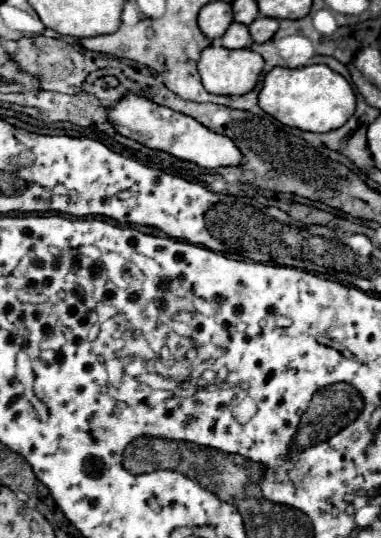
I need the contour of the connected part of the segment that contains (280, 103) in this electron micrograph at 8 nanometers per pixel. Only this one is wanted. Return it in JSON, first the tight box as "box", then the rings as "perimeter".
{"box":[260,64,356,132],"perimeter":[[[314,64],[304,68],[274,68],[266,74],[260,96],[260,108],[282,122],[284,126],[308,130],[308,132],[330,132],[354,114],[356,98],[352,86],[338,72],[330,70],[326,64]]]}

